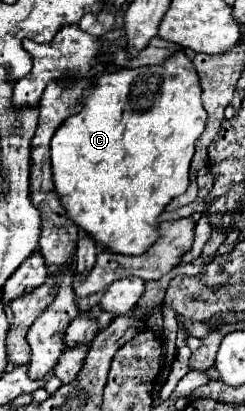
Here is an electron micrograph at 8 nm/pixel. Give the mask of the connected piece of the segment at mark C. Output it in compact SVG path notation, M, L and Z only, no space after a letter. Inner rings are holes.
M176 51L170 57L164 59L160 65L148 65L138 69L116 69L116 71L100 71L96 75L88 77L88 87L82 93L80 99L80 113L68 117L54 133L50 143L50 155L52 155L52 173L54 173L54 185L58 189L58 195L62 199L62 205L68 213L68 217L84 231L88 233L96 243L104 245L108 251L118 251L122 255L142 255L150 243L158 239L158 215L164 211L164 207L178 195L182 195L188 189L188 169L194 155L194 145L198 137L204 133L208 113L202 107L202 89L198 83L198 73L194 71L192 59L186 55L186 51Z

